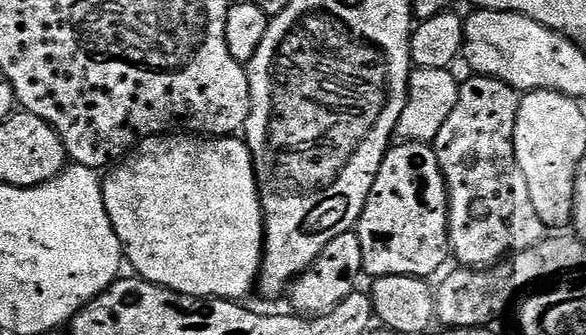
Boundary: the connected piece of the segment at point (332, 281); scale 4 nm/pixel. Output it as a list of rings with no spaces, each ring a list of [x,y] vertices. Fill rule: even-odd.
[[[341,229],[336,233],[330,234],[327,245],[323,245],[323,249],[317,254],[312,265],[310,265],[306,271],[302,271],[292,283],[288,284],[287,292],[289,291],[289,303],[293,306],[290,308],[292,308],[296,314],[311,317],[324,313],[354,294],[355,287],[353,287],[353,282],[356,281],[357,275],[360,276],[362,274],[361,246],[359,245],[359,237],[357,236],[356,230],[345,230],[346,229]]]

